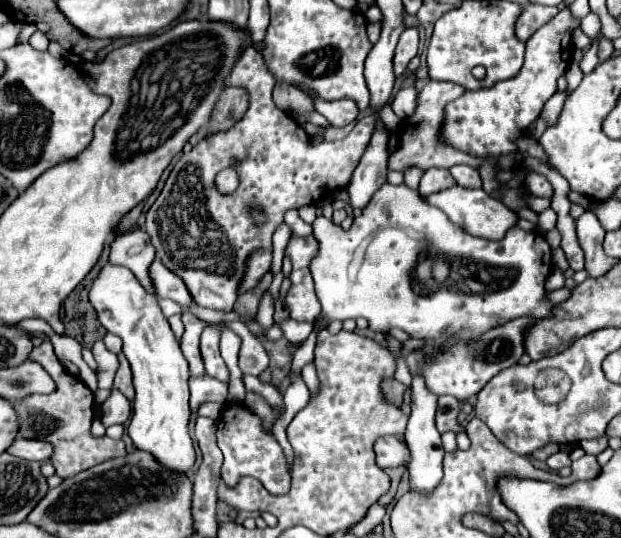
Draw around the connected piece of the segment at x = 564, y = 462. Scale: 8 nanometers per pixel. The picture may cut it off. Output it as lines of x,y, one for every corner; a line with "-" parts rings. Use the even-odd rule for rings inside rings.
558,451
558,453
550,455
548,461
546,461
546,465
548,465
552,471
558,471
558,469
562,469
562,467
568,467
570,463
572,463
572,461
570,461
570,457
568,457
568,451

